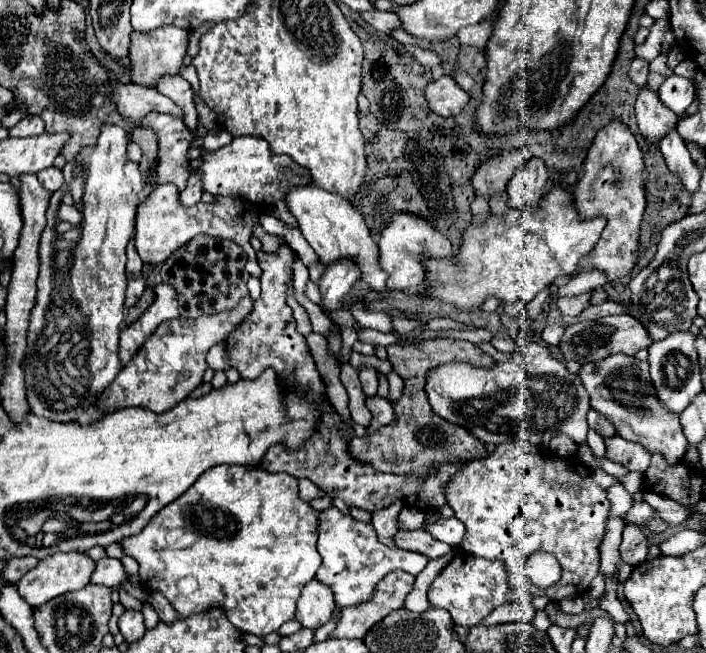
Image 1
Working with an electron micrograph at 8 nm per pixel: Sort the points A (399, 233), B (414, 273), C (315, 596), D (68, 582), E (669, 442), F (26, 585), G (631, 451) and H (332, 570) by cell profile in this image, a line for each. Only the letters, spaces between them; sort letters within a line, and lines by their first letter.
A B
C
D F
E
G
H

